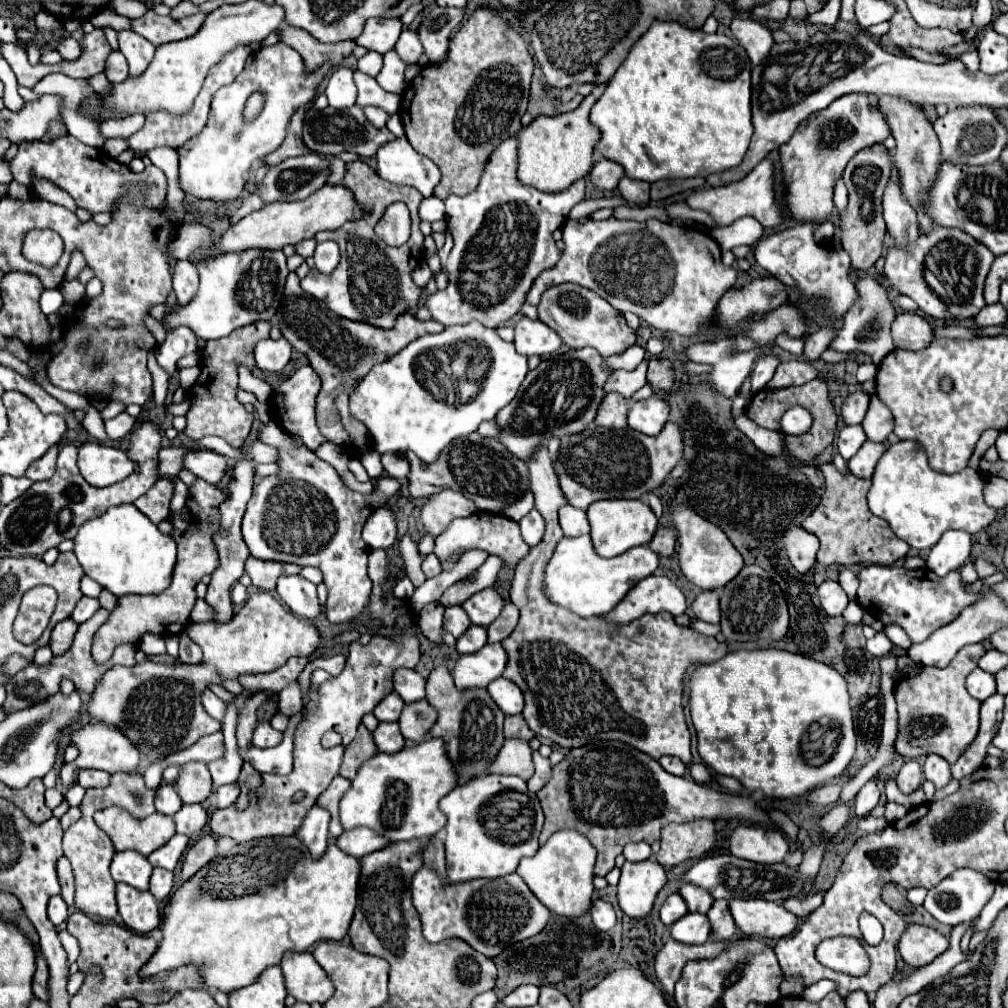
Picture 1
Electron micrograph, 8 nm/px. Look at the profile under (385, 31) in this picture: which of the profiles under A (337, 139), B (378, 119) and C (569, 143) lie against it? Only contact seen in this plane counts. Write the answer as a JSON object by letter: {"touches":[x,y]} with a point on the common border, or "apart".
{"A":"apart","B":"apart","C":"apart"}

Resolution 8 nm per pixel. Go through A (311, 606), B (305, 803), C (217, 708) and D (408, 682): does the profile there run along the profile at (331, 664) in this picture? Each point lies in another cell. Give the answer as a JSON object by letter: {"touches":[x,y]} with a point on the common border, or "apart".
{"A":"apart","B":{"touches":[342,670]},"C":"apart","D":"apart"}

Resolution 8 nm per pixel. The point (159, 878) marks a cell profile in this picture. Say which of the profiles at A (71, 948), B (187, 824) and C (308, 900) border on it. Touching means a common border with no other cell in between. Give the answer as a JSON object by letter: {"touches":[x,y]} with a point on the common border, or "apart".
{"A":"apart","B":"apart","C":{"touches":[169,895]}}

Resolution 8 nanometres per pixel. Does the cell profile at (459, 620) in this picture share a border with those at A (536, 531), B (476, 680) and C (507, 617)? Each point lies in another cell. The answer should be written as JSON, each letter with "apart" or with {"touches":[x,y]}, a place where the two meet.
{"A":"apart","B":"apart","C":"apart"}

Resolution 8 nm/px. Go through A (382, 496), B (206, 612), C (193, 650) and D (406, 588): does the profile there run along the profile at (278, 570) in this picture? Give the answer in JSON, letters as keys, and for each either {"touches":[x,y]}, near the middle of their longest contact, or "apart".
{"A":{"touches":[274,561]},"B":"apart","C":"apart","D":"apart"}

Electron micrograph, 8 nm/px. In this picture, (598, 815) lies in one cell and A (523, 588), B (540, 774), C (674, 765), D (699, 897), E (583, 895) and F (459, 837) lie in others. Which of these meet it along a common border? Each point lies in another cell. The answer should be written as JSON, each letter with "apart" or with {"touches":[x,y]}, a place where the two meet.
{"A":{"touches":[618,741]},"B":{"touches":[547,781]},"C":{"touches":[668,771]},"D":"apart","E":{"touches":[584,837]},"F":{"touches":[543,818]}}

